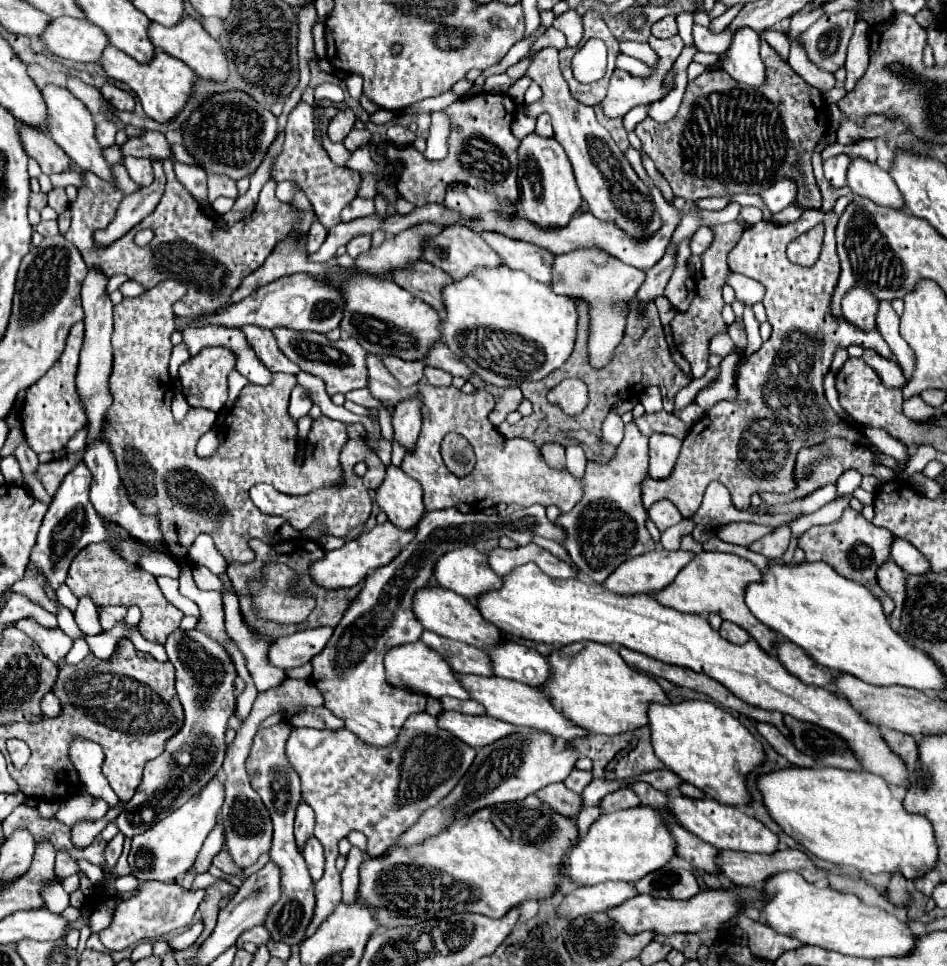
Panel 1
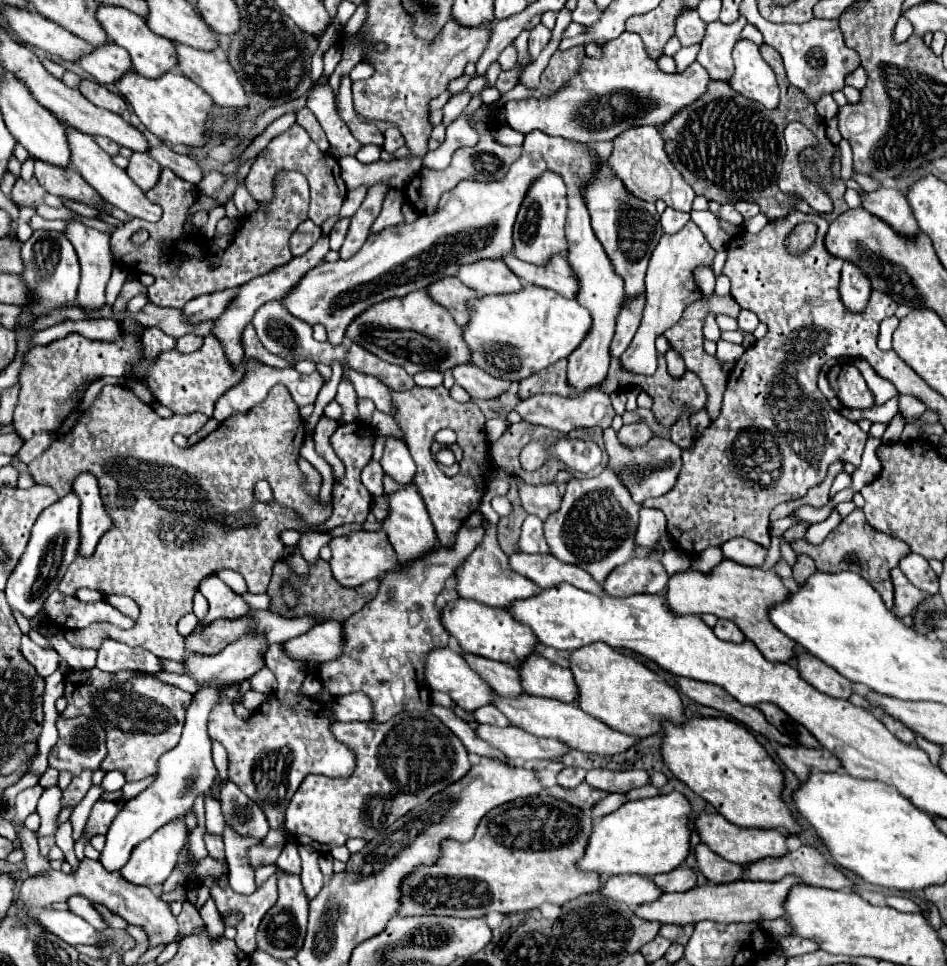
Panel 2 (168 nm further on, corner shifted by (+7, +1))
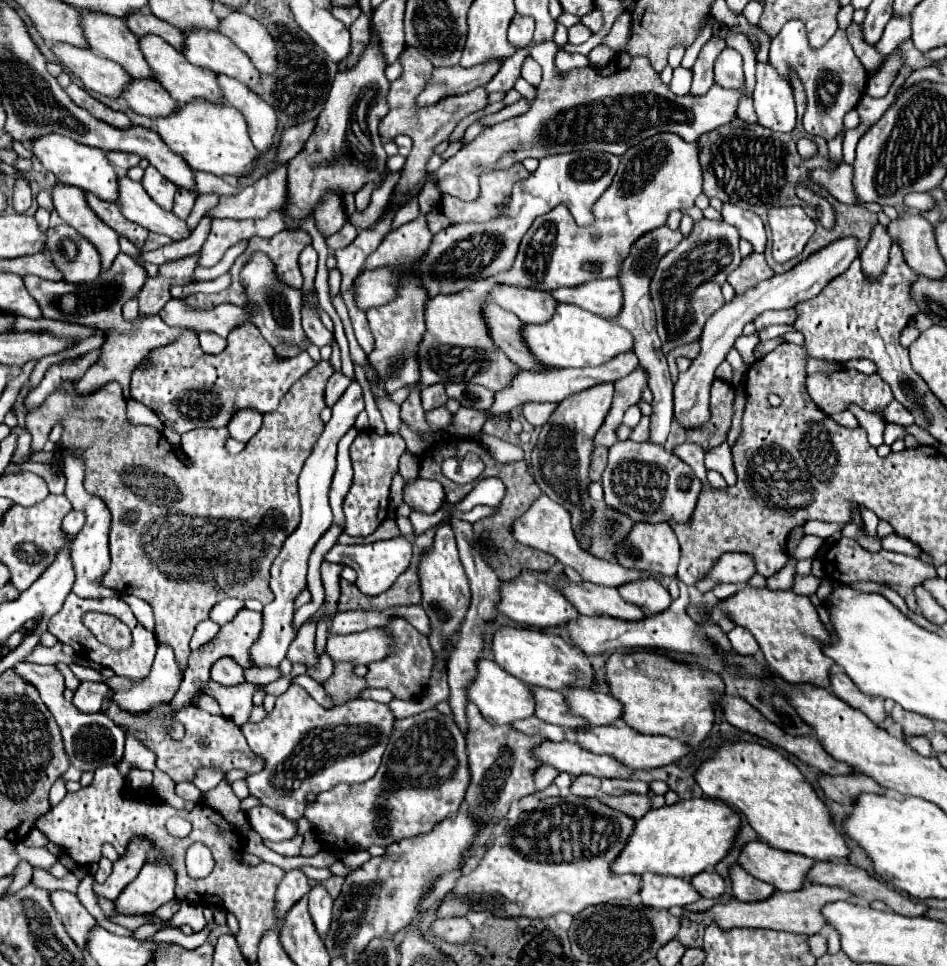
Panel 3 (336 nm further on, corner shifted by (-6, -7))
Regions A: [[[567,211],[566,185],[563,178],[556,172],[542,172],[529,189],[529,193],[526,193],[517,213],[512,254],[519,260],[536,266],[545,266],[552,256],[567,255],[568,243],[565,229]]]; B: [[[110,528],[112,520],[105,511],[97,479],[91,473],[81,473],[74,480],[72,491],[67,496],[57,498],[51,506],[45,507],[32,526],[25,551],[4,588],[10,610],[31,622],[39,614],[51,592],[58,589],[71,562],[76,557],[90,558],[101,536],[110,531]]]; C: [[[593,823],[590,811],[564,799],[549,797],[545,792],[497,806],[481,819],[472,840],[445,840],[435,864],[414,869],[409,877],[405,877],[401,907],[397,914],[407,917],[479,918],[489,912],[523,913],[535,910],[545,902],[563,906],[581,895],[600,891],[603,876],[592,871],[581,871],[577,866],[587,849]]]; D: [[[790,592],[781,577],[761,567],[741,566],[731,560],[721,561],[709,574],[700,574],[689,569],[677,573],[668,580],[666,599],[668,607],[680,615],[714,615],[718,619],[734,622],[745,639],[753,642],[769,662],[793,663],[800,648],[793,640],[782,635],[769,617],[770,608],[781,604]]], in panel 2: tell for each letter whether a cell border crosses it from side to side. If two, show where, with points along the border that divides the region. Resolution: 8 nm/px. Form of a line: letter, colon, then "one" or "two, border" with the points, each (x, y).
A: one
B: two, border (72, 490), (79, 503), (77, 556)
C: one
D: one

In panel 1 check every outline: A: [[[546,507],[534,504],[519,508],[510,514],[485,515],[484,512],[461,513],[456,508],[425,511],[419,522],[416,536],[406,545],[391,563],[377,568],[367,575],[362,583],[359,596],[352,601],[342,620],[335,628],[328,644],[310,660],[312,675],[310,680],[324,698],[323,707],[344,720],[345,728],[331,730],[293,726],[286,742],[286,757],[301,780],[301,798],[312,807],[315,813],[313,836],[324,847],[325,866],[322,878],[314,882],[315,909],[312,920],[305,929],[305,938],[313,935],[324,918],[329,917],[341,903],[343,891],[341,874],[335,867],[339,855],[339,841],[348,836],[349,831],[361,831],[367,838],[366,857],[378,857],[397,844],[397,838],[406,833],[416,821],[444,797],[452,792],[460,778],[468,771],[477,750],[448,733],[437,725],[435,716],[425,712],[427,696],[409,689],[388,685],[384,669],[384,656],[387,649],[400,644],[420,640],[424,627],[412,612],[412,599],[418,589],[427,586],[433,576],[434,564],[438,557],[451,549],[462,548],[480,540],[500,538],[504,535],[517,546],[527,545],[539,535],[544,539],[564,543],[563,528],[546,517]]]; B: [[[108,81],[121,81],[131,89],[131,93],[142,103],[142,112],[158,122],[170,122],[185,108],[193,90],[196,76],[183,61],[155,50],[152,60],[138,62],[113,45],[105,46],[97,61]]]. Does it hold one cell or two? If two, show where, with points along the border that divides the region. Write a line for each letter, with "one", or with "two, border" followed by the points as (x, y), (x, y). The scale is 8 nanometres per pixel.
A: two, border (424, 712), (413, 712), (403, 723), (394, 742), (388, 746), (366, 744), (345, 728)
B: one

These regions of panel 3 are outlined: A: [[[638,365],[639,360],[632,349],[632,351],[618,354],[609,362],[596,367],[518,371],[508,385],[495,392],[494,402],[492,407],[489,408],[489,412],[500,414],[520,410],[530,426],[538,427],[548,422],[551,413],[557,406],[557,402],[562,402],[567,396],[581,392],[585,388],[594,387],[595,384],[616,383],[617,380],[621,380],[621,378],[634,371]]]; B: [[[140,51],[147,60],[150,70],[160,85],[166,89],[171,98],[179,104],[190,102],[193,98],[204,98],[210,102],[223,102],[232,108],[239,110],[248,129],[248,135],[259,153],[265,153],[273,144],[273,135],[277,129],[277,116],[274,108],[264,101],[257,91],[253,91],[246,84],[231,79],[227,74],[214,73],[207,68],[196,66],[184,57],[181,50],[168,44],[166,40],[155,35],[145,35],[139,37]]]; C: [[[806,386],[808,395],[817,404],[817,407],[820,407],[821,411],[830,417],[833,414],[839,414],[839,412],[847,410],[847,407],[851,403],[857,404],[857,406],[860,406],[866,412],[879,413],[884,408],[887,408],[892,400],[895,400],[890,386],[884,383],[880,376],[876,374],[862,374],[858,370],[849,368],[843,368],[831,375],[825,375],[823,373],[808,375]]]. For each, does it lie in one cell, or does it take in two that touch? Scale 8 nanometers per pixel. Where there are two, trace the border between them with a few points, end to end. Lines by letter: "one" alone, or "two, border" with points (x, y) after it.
A: two, border (556, 403), (527, 402), (520, 409)
B: two, border (216, 73), (216, 83), (220, 90), (222, 101)
C: one

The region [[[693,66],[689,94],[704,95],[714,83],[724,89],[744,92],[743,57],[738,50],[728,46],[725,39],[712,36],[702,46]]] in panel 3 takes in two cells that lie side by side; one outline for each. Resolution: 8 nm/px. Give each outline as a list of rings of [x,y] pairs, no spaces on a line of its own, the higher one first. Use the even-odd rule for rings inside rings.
[[[712,36],[701,48],[696,63],[691,69],[693,73],[693,82],[689,94],[695,96],[704,95],[715,83],[714,63],[719,54],[726,48],[725,39],[719,36]]]
[[[726,45],[714,63],[714,80],[724,89],[744,92],[743,57],[735,48]]]

